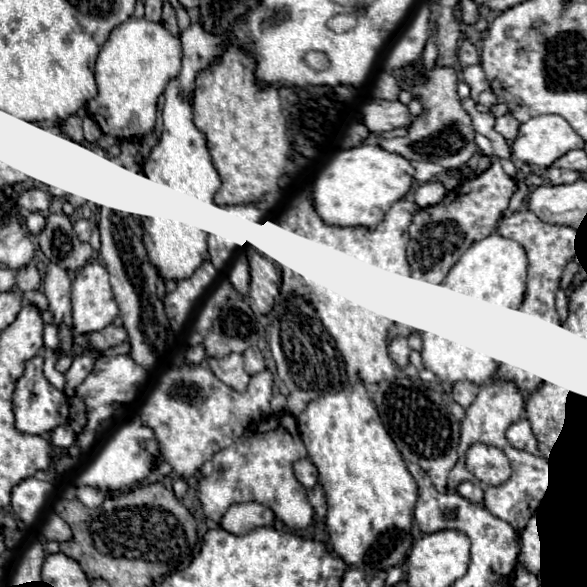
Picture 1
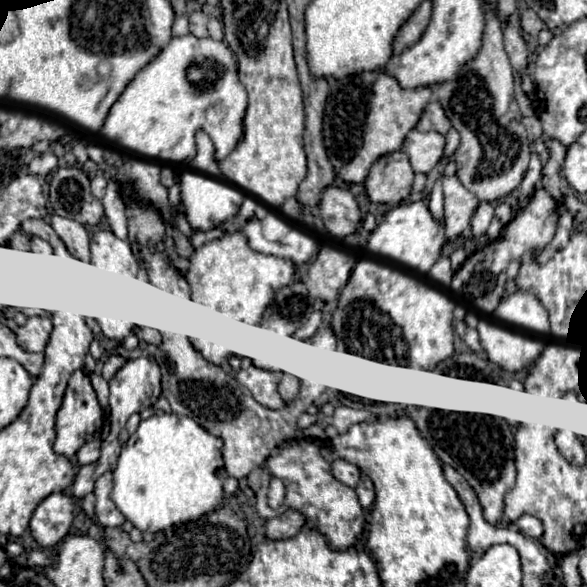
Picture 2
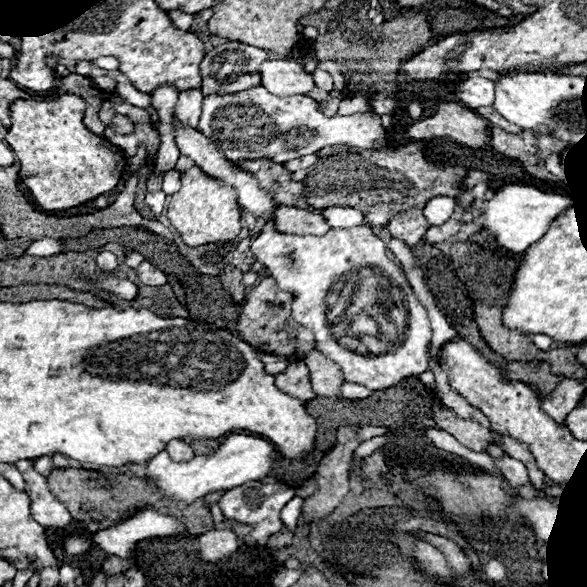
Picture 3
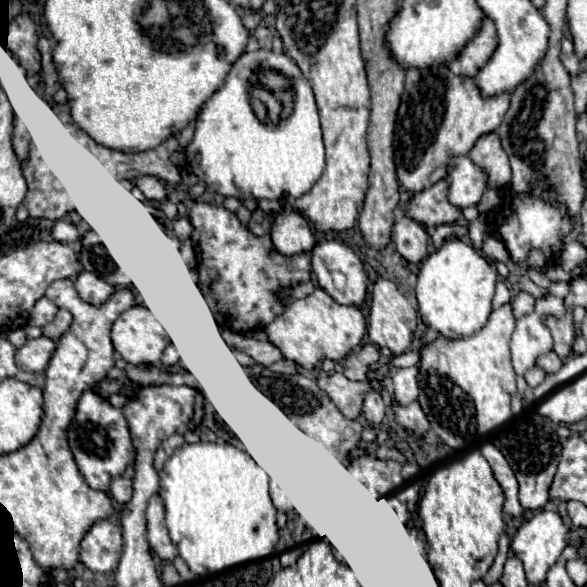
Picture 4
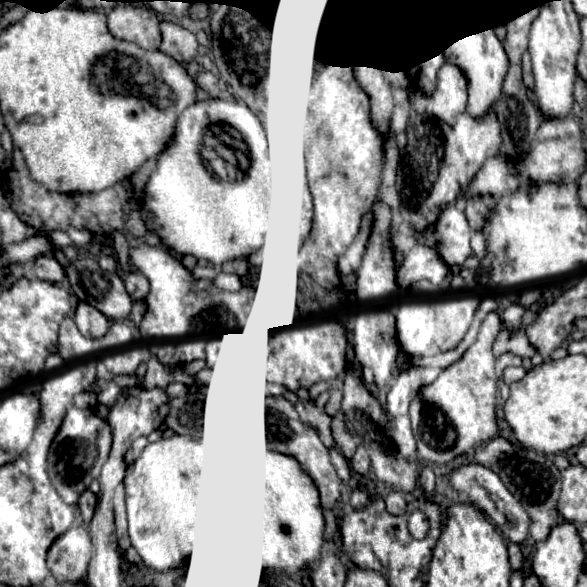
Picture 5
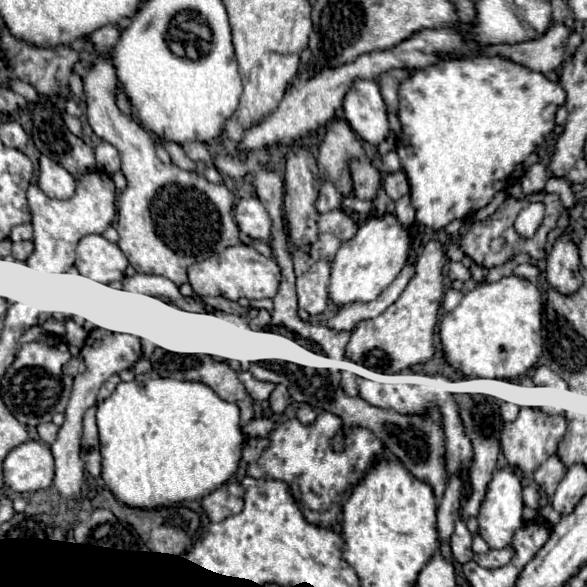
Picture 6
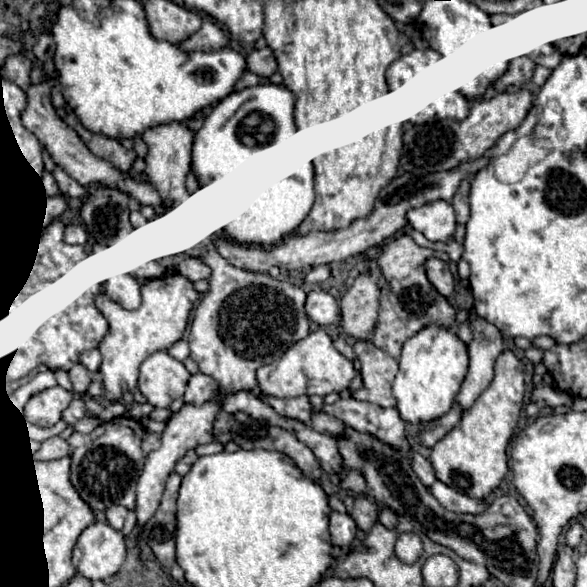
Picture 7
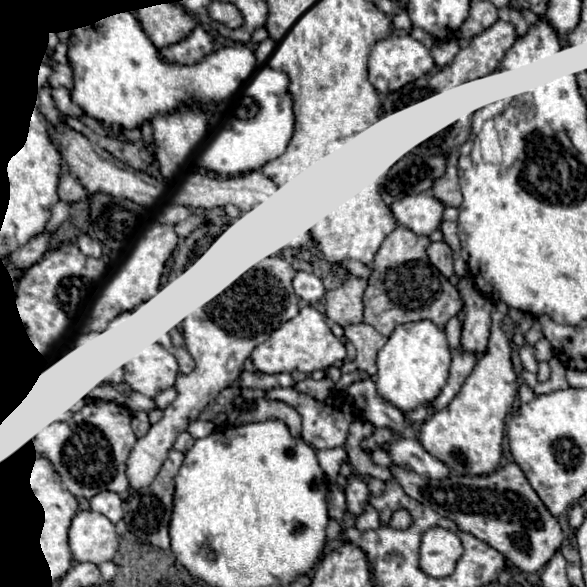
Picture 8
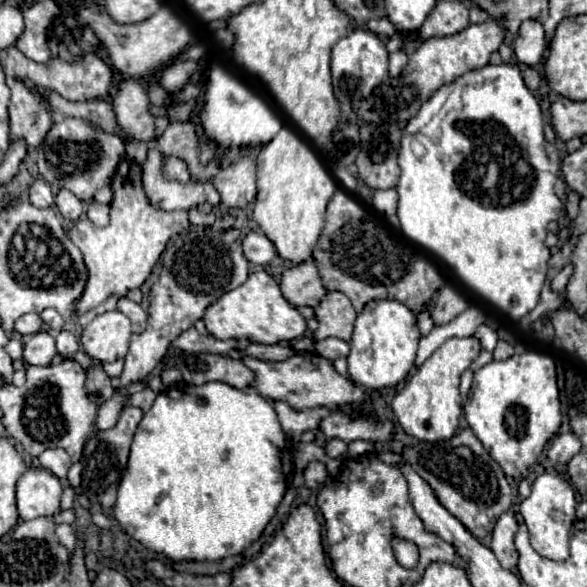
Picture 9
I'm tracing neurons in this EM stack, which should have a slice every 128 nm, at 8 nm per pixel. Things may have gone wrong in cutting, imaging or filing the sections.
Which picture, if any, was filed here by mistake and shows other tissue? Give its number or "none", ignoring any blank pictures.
3

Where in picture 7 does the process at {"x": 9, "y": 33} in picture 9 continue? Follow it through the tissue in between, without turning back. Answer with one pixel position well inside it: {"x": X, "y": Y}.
{"x": 17, "y": 68}

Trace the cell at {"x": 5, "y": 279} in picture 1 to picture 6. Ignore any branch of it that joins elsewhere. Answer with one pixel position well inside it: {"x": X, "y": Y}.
{"x": 20, "y": 233}

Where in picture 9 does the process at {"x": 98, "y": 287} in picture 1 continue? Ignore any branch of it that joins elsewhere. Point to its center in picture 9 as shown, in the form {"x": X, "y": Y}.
{"x": 107, "y": 338}

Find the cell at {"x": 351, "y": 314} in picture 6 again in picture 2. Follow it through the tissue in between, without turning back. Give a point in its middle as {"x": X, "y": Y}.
{"x": 222, "y": 404}

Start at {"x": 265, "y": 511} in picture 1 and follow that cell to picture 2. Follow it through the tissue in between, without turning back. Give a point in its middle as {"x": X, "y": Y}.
{"x": 285, "y": 527}

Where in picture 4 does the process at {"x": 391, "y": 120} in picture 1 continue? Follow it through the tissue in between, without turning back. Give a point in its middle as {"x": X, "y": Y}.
{"x": 466, "y": 186}

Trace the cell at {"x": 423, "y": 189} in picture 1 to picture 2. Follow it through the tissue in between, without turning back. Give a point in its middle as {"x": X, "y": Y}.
{"x": 482, "y": 221}

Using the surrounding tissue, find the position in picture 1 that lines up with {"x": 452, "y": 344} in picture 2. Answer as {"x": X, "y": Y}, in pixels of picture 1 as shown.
{"x": 394, "y": 371}

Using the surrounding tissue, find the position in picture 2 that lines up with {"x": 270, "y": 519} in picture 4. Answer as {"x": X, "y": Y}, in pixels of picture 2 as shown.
{"x": 228, "y": 480}

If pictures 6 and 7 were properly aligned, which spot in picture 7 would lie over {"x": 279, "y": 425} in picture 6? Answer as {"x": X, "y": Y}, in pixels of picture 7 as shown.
{"x": 365, "y": 527}

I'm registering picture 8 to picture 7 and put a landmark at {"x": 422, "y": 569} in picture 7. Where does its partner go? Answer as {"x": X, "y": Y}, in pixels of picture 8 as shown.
{"x": 418, "y": 539}

